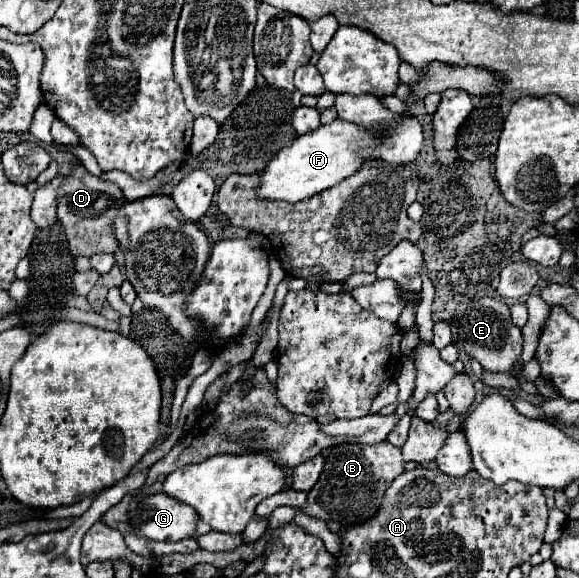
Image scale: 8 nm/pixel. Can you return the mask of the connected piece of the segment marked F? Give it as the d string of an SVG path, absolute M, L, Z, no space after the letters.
M334 120L330 124L320 126L314 134L298 136L288 146L278 150L278 154L264 166L260 186L256 188L256 196L262 200L284 200L284 202L300 202L306 200L326 188L332 188L336 182L352 176L366 160L364 156L380 142L376 134L370 134L350 122Z

